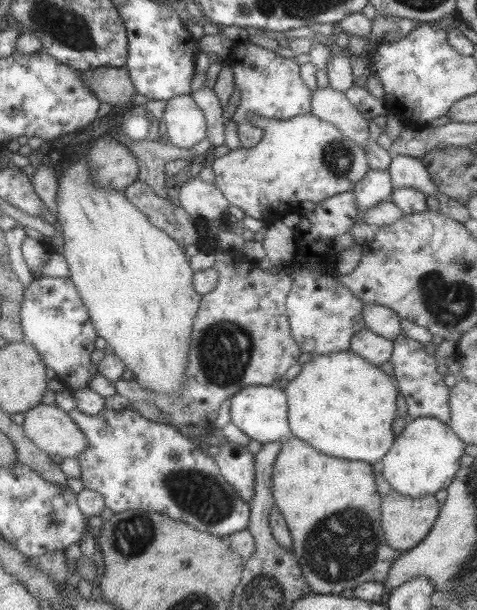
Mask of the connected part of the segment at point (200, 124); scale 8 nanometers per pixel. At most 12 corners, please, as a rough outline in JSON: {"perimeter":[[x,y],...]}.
{"perimeter":[[190,94],[172,97],[163,119],[169,143],[190,149],[207,138]]}

